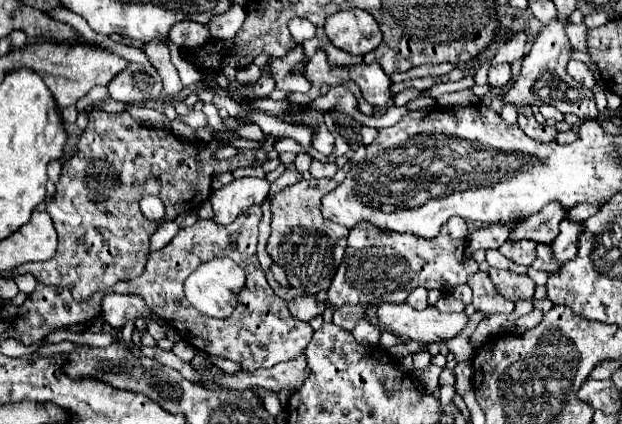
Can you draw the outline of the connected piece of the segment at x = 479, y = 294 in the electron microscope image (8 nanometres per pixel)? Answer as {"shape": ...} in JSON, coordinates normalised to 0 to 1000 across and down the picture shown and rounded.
{"shape":[[[768,639],[765,649],[752,653],[752,667],[749,667],[759,691],[762,691],[762,729],[768,738],[775,738],[778,748],[785,743],[794,743],[794,738],[823,738],[826,733],[826,715],[810,705],[807,696],[801,696],[797,677],[791,672],[785,644],[775,644]]]}

